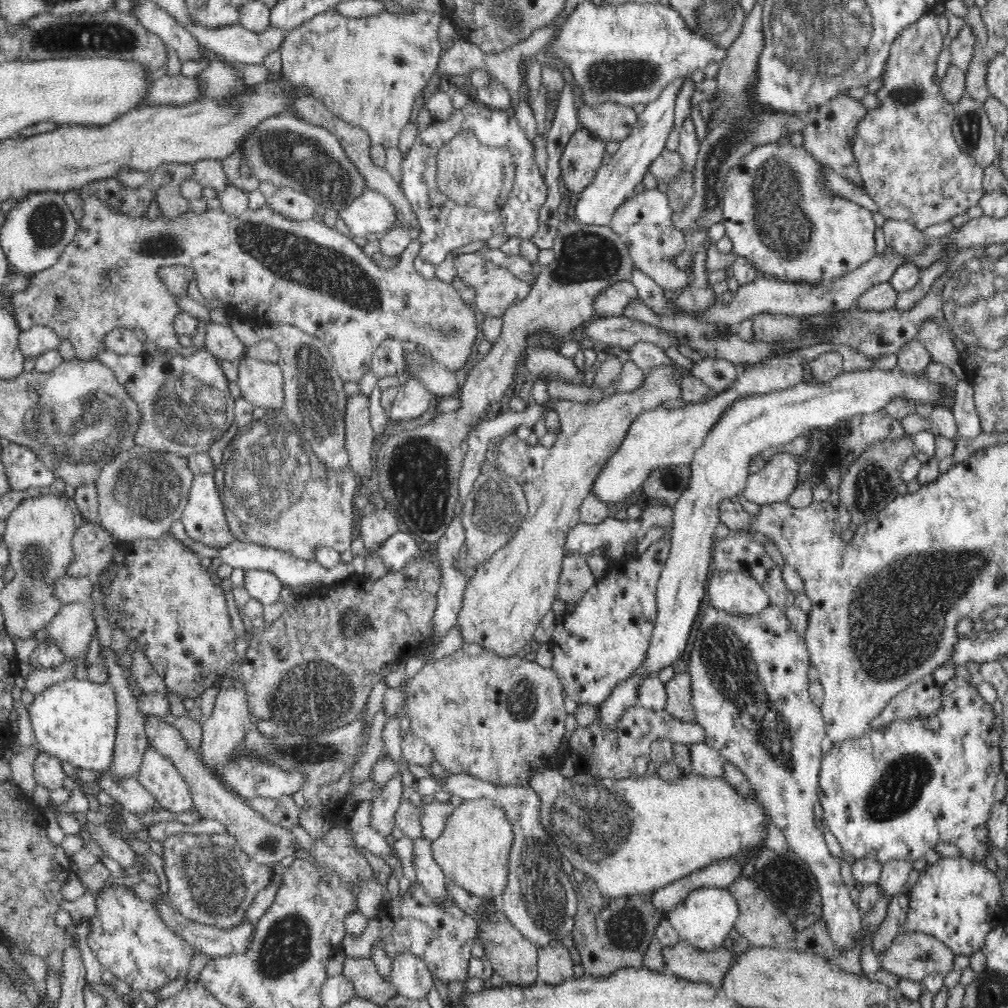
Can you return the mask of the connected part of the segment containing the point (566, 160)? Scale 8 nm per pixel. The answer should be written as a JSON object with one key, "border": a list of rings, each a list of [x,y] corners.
{"border":[[[578,127],[561,155],[561,177],[567,192],[575,198],[590,183],[602,165],[605,142],[594,137],[586,127]]]}

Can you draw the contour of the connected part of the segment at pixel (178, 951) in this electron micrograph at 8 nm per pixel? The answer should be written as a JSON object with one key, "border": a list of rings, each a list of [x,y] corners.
{"border":[[[109,882],[105,884],[96,899],[96,914],[87,919],[91,923],[88,945],[102,969],[124,980],[134,992],[157,991],[171,980],[186,976],[196,952],[164,925],[154,904],[142,901],[127,888],[122,885],[110,887]]]}

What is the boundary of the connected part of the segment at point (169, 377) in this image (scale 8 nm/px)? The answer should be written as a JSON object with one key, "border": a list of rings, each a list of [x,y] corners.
{"border":[[[206,348],[190,356],[182,356],[178,351],[158,350],[123,355],[105,349],[94,359],[114,371],[118,383],[126,387],[142,412],[142,424],[138,424],[134,442],[145,453],[152,456],[172,453],[188,458],[207,452],[224,436],[234,420],[234,397],[228,390],[228,379],[218,358]]]}

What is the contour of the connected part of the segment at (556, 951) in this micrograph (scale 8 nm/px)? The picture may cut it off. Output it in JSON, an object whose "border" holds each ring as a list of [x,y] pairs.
{"border":[[[561,943],[545,947],[537,953],[538,983],[559,985],[573,977],[574,962]]]}

